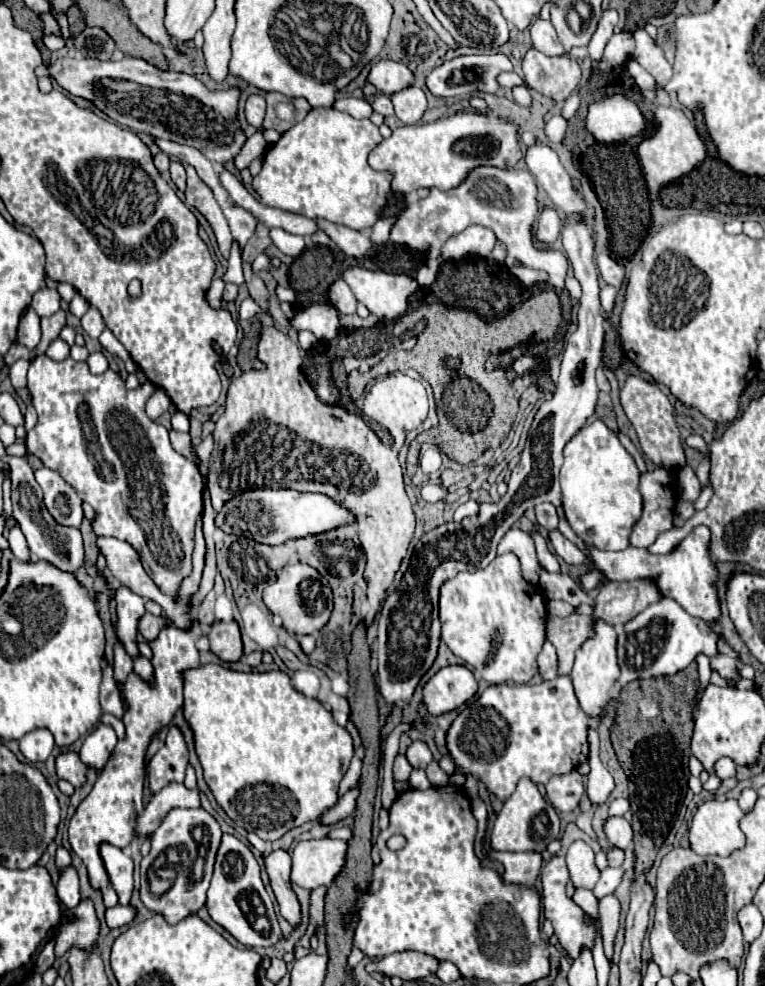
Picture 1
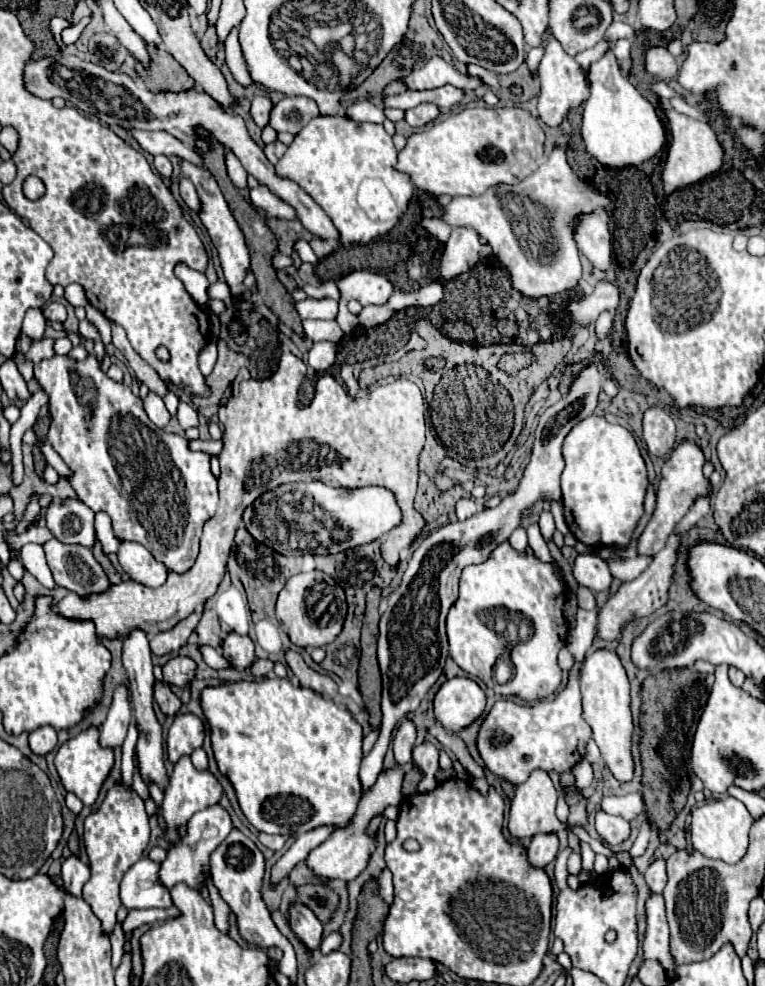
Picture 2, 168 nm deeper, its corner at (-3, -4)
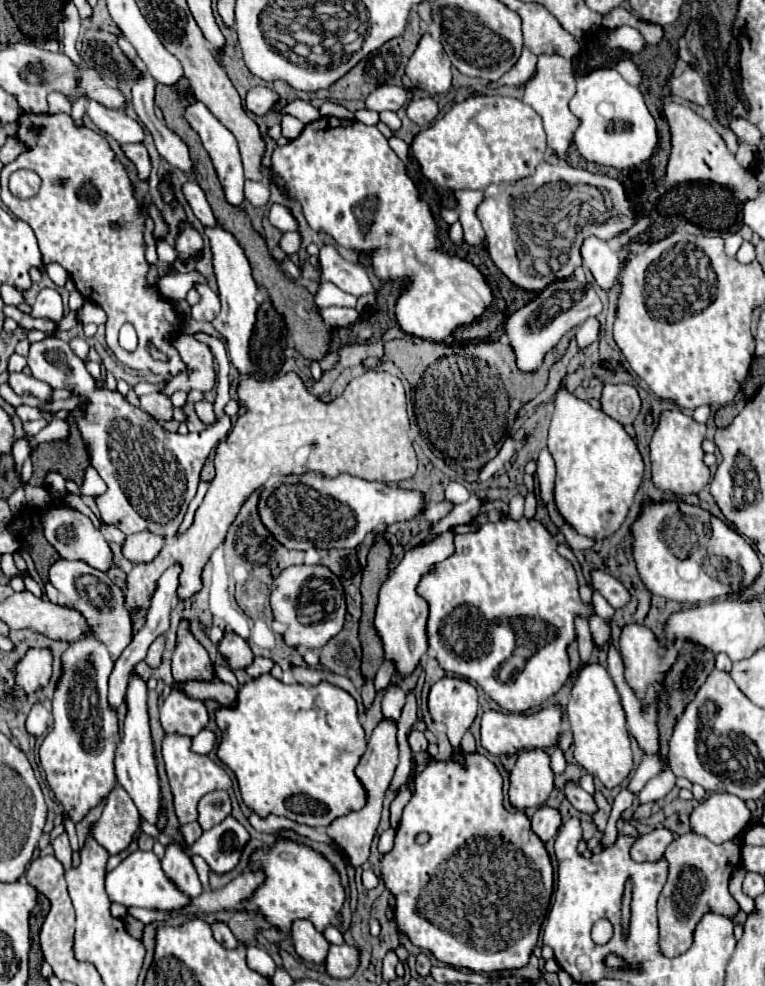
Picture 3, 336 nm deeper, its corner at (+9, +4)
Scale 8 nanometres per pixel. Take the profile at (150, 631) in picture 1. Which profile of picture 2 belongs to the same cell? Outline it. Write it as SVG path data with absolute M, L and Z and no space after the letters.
M200 605L194 613L190 613L190 617L178 621L178 625L174 625L172 629L162 631L162 633L152 633L150 635L150 649L152 649L152 653L166 655L166 653L178 651L186 643L186 639L194 631L194 627L198 625L198 621L202 617L202 611L204 611L204 605Z

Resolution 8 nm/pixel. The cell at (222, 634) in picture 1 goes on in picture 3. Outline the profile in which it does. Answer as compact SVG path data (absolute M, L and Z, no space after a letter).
M226 633L224 639L220 641L218 649L232 669L246 669L246 665L250 665L250 661L254 661L254 655L252 655L248 643L242 637L238 637L236 633Z

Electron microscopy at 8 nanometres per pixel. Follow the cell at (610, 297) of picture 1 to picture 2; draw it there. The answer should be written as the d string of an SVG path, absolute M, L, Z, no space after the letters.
M606 311L606 313L602 313L602 315L598 317L598 321L596 321L596 335L598 335L598 337L604 337L606 333L610 333L610 329L612 329L612 313Z

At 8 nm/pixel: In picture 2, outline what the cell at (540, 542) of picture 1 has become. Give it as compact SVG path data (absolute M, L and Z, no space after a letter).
M542 511L538 525L540 525L540 533L542 533L544 541L550 541L550 539L552 539L552 533L554 533L556 527L554 527L554 519L552 519L552 515L550 515L548 511Z

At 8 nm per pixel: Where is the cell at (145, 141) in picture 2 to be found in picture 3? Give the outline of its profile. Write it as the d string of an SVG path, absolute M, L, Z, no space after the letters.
M88 99L86 113L102 133L114 137L118 143L140 143L144 139L144 131L138 121L134 121L122 111L106 109L98 101Z

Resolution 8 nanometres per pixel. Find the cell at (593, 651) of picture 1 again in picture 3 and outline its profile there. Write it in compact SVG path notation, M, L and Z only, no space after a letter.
M590 663L582 667L576 683L572 685L568 721L574 733L574 759L578 765L584 767L590 775L598 777L606 789L620 785L632 771L630 735L626 731L626 717L622 711L620 695L602 665Z

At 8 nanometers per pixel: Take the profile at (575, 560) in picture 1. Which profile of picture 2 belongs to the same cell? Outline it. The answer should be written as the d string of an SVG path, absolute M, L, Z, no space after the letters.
M592 553L576 555L572 571L578 585L588 587L592 591L606 591L612 585L612 575L608 571L608 565Z

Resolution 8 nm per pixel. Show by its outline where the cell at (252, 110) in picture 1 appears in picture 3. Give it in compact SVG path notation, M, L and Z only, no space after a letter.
M254 87L248 91L246 107L254 115L266 115L274 109L274 105L278 105L278 101L280 101L280 95L276 91L268 87Z

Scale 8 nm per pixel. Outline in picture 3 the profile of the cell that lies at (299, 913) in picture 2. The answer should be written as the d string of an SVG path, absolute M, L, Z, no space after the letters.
M294 921L292 925L292 941L296 947L296 953L314 965L322 965L326 961L326 953L330 943L324 939L322 933L314 929L310 921Z

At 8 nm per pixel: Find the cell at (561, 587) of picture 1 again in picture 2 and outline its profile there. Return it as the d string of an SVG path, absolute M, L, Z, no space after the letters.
M578 607L576 627L570 629L566 647L574 657L574 667L568 671L566 687L554 699L542 699L534 705L518 705L512 699L498 699L486 719L480 723L476 735L476 747L484 761L484 767L512 783L520 785L528 779L534 769L542 769L546 773L564 773L572 771L572 767L584 757L586 743L592 737L592 729L582 717L580 705L580 665L586 657L586 651L594 643L594 627L596 627L596 611L586 611Z

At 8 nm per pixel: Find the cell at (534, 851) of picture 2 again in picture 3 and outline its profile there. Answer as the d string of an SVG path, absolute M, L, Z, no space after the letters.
M542 805L532 817L532 829L542 841L552 839L560 825L562 825L560 811L554 807L548 807L548 805Z

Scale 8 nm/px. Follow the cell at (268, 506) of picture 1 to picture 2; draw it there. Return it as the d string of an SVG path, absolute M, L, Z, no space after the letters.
M320 481L284 483L274 491L266 491L250 507L246 507L246 513L242 515L242 523L256 541L264 543L266 547L282 555L304 555L304 553L328 555L328 553L340 553L370 543L380 535L388 533L394 525L400 523L400 509L396 505L394 495L384 487L364 487L364 489L350 491L350 489L334 489Z

